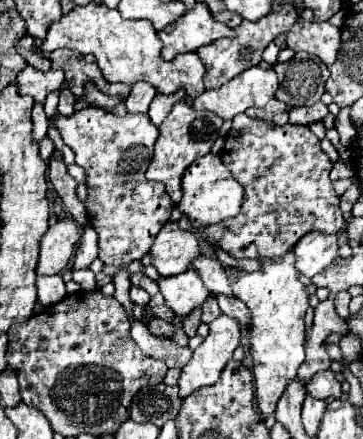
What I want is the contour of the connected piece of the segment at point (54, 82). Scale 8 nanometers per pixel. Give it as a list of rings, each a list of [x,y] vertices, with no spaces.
[[[25,67],[23,73],[17,75],[17,85],[19,85],[19,93],[21,95],[31,95],[35,101],[43,103],[45,97],[51,91],[59,91],[63,81],[65,81],[65,73],[63,71],[37,71],[33,67]]]

